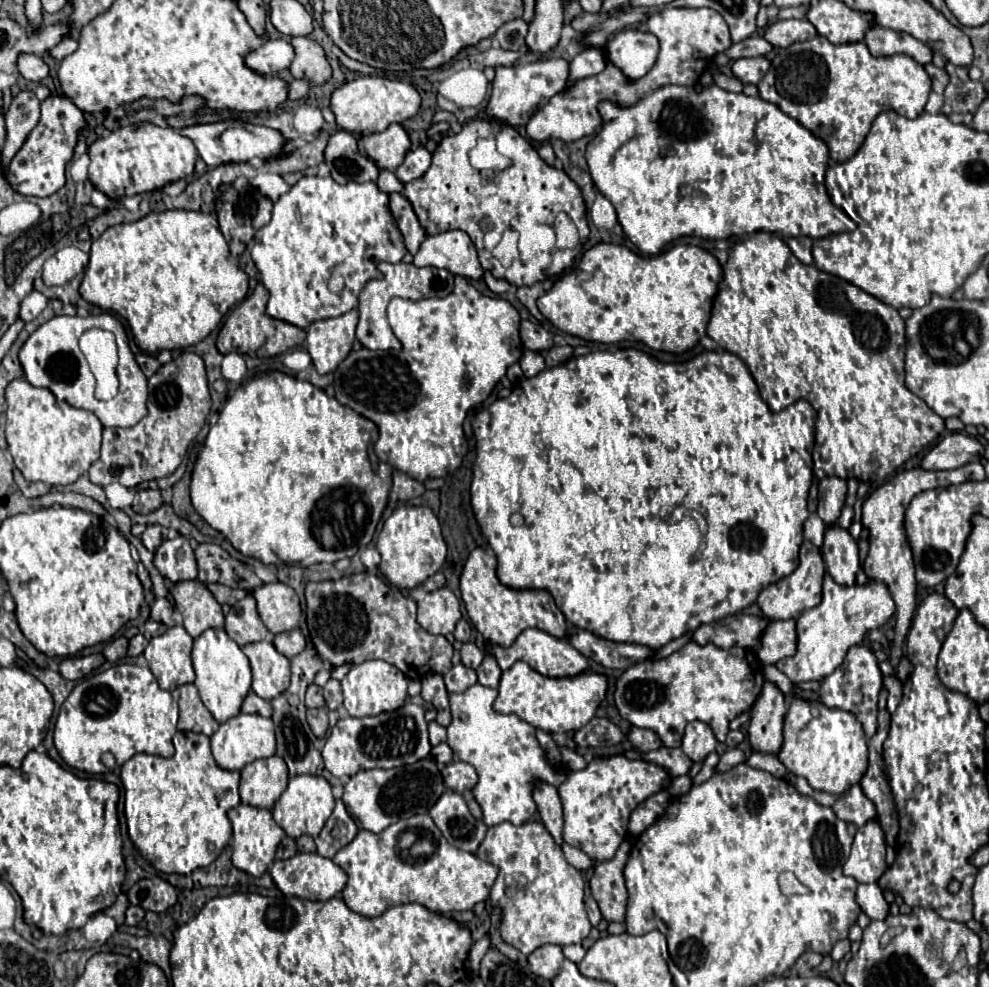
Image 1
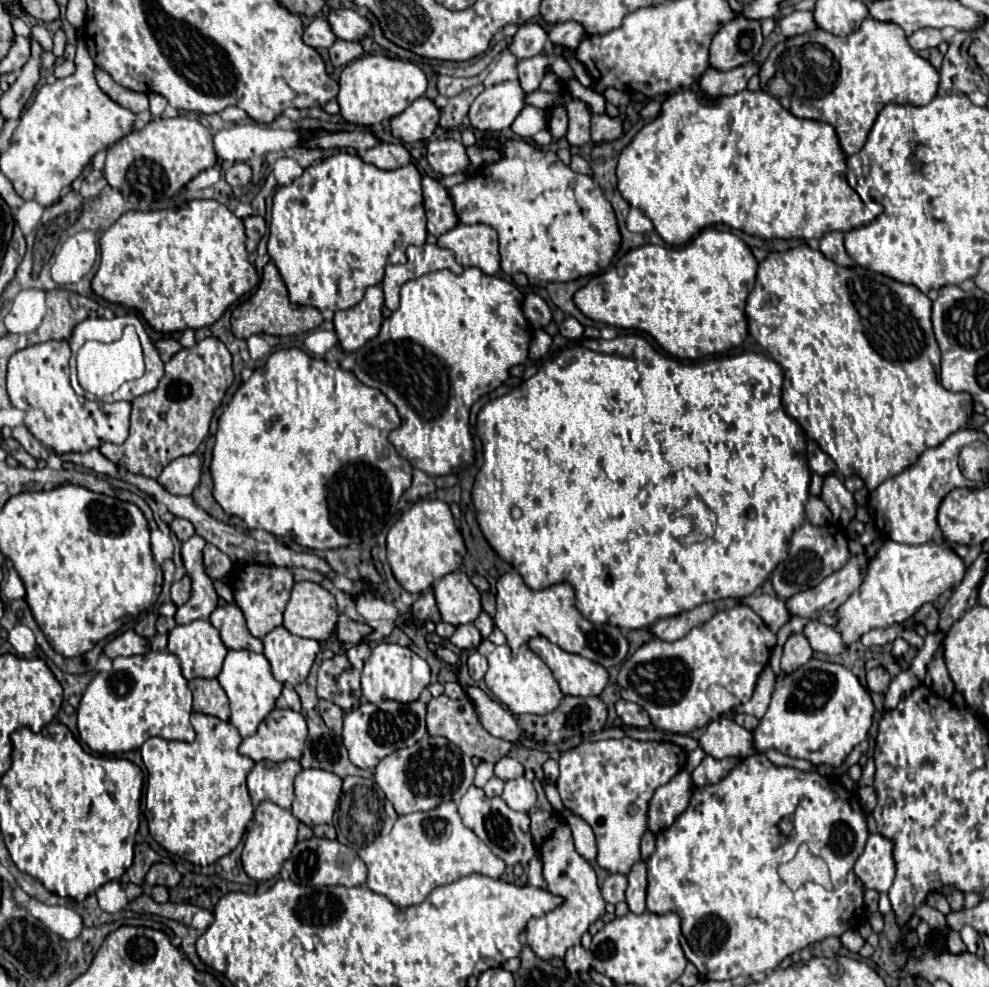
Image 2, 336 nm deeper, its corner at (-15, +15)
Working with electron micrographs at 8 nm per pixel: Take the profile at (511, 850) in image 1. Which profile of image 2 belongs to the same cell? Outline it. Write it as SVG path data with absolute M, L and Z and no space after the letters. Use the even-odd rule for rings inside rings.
M542 808L528 812L528 816L530 816L532 842L544 864L542 874L546 880L546 890L552 892L554 896L564 898L564 902L556 906L552 912L546 912L542 918L528 920L526 936L530 948L538 958L542 960L550 960L554 956L562 958L570 946L580 944L580 938L588 930L588 926L606 914L604 910L606 902L600 894L594 868L574 848L574 840L568 824L556 812L548 812Z

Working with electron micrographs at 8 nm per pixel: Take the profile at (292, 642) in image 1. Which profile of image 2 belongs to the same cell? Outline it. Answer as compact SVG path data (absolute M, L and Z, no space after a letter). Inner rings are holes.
M340 620L332 632L332 636L336 636L340 642L350 642L350 644L358 644L366 634L370 634L372 628L360 622L352 622L352 620Z

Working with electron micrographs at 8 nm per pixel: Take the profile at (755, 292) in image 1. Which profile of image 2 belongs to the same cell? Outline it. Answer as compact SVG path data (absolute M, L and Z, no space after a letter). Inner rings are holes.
M800 244L792 250L786 252L770 252L758 266L756 274L756 286L750 292L746 300L746 320L748 320L748 332L750 336L770 352L770 356L782 366L784 372L784 382L782 388L782 405L787 414L792 416L804 433L812 440L816 441L819 448L826 452L838 466L838 474L842 476L860 476L866 482L868 490L878 488L884 480L904 472L908 466L912 466L918 456L932 446L942 444L950 434L956 430L964 428L970 414L972 414L972 396L966 392L948 392L940 380L938 380L938 370L940 370L940 350L932 332L932 322L930 322L930 308L932 302L926 294L922 294L916 286L902 284L898 280L892 280L888 276L870 272L862 266L838 266L832 260L828 260L820 250L812 250L806 244Z

